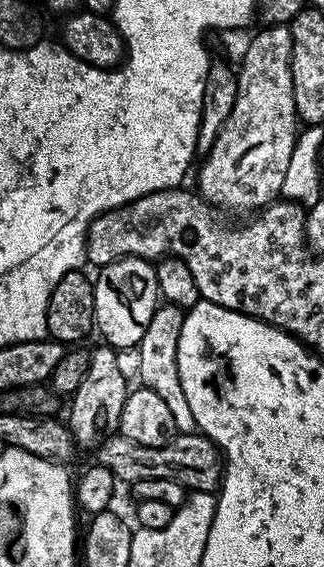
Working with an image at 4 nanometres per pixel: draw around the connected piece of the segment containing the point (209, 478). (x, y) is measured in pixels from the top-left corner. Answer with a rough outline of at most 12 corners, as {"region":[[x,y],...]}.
{"region":[[200,432],[149,447],[113,434],[97,452],[116,481],[222,484],[219,449]]}

